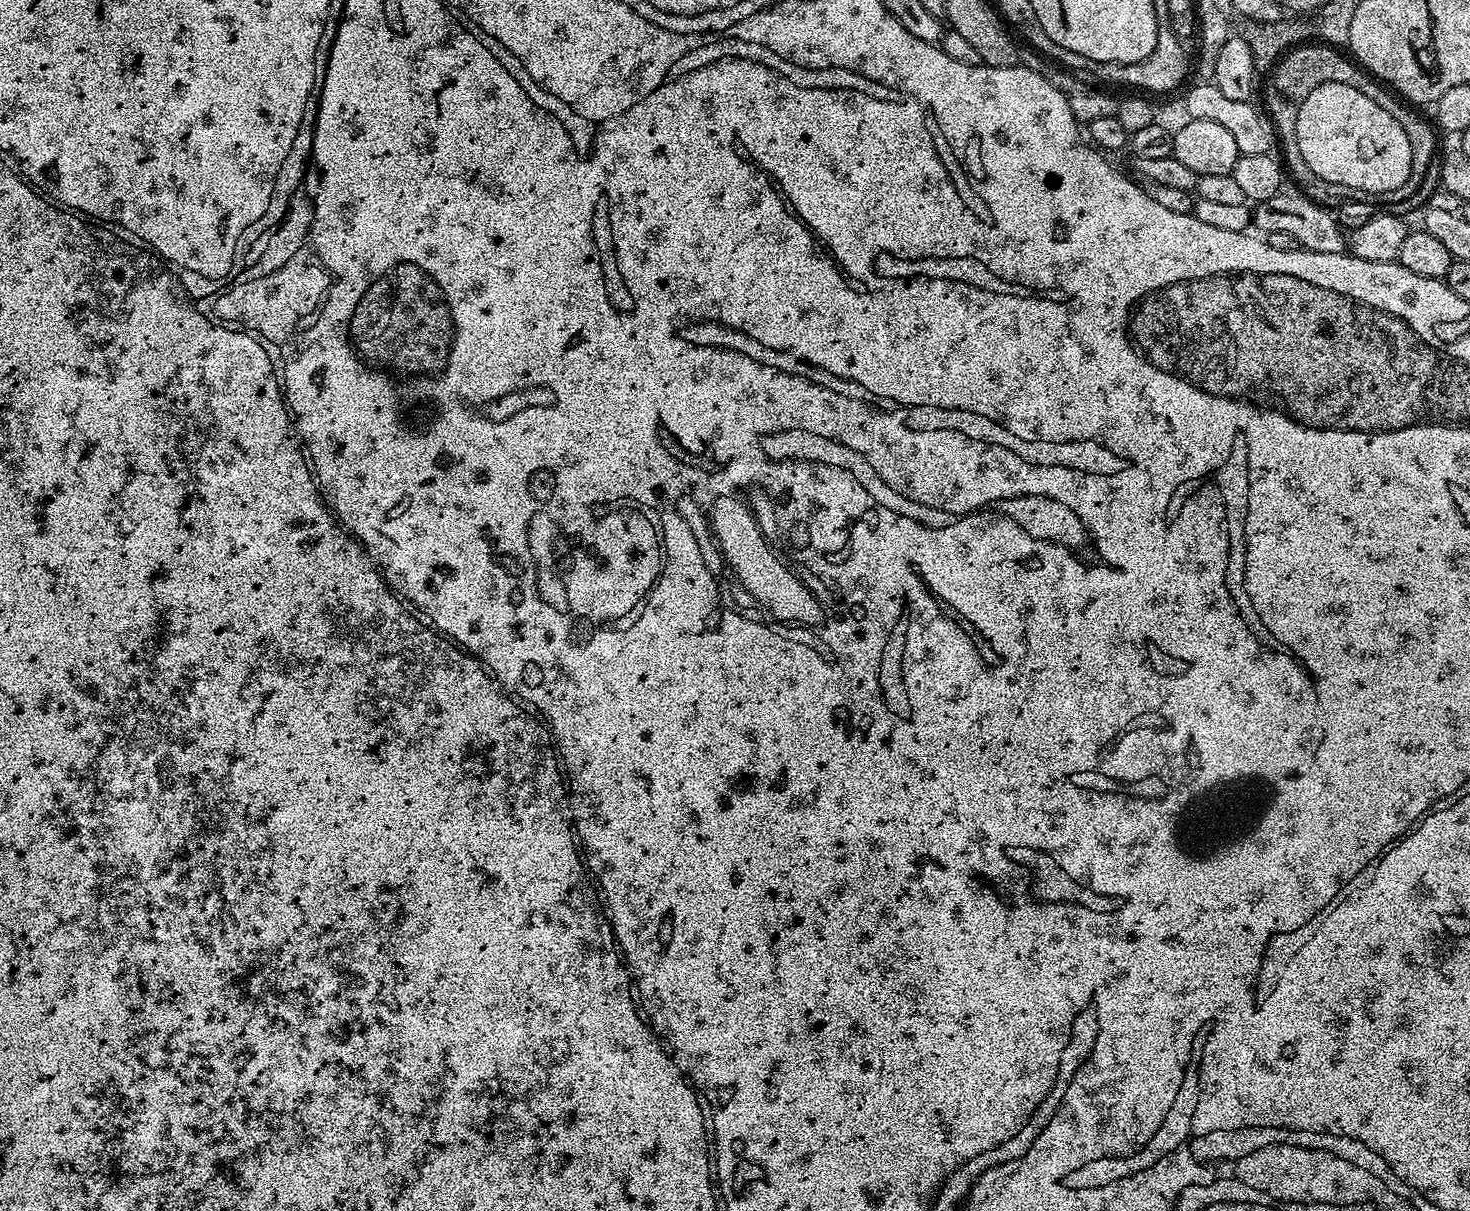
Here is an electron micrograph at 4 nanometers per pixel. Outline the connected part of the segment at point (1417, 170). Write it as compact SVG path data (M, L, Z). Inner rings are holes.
M1305 42L1295 48L1288 49L1276 61L1274 71L1271 73L1271 75L1273 74L1271 83L1278 90L1282 90L1282 94L1288 100L1297 102L1304 100L1306 94L1310 94L1310 90L1314 90L1318 86L1329 84L1330 82L1354 84L1358 90L1362 90L1362 94L1366 94L1366 98L1374 98L1374 102L1378 102L1378 106L1382 106L1382 110L1386 110L1390 114L1390 118L1394 118L1398 123L1404 125L1406 138L1410 138L1410 158L1412 159L1410 177L1412 177L1412 184L1408 184L1408 188L1412 188L1412 193L1417 193L1418 189L1425 187L1426 182L1424 182L1424 179L1428 176L1428 167L1431 164L1433 167L1434 161L1438 156L1438 151L1436 152L1437 129L1429 121L1428 125L1416 113L1419 111L1415 107L1409 106L1403 99L1393 95L1381 81L1369 75L1359 64L1349 59L1343 51L1340 53L1338 49L1327 48L1326 45L1320 43Z

